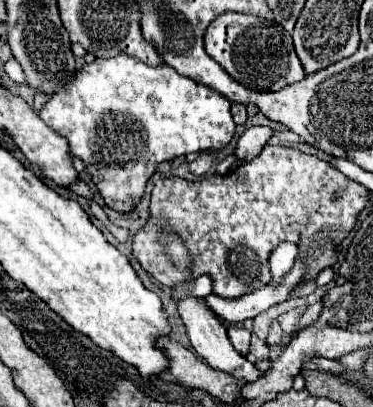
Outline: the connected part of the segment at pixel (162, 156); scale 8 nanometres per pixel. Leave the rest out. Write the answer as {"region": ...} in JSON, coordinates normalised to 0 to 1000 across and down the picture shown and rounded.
{"region":[[[349,135],[257,145],[252,155],[225,160],[188,204],[155,219],[134,248],[118,253],[102,283],[155,332],[182,342],[188,376],[220,391],[284,509],[316,523],[349,523],[365,514],[386,484],[391,445],[413,430],[434,396],[461,396],[504,376],[590,371],[622,346],[633,317],[633,302],[617,283],[617,248],[601,233],[472,179],[445,155],[408,165]]]}

